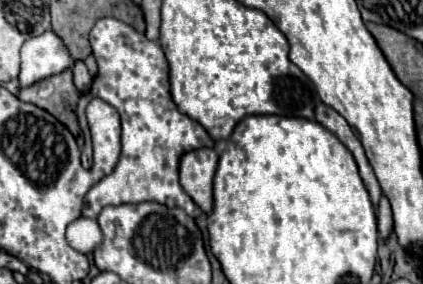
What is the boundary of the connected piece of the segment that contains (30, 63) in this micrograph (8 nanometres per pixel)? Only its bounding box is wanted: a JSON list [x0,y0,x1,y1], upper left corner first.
[19,31,71,87]

